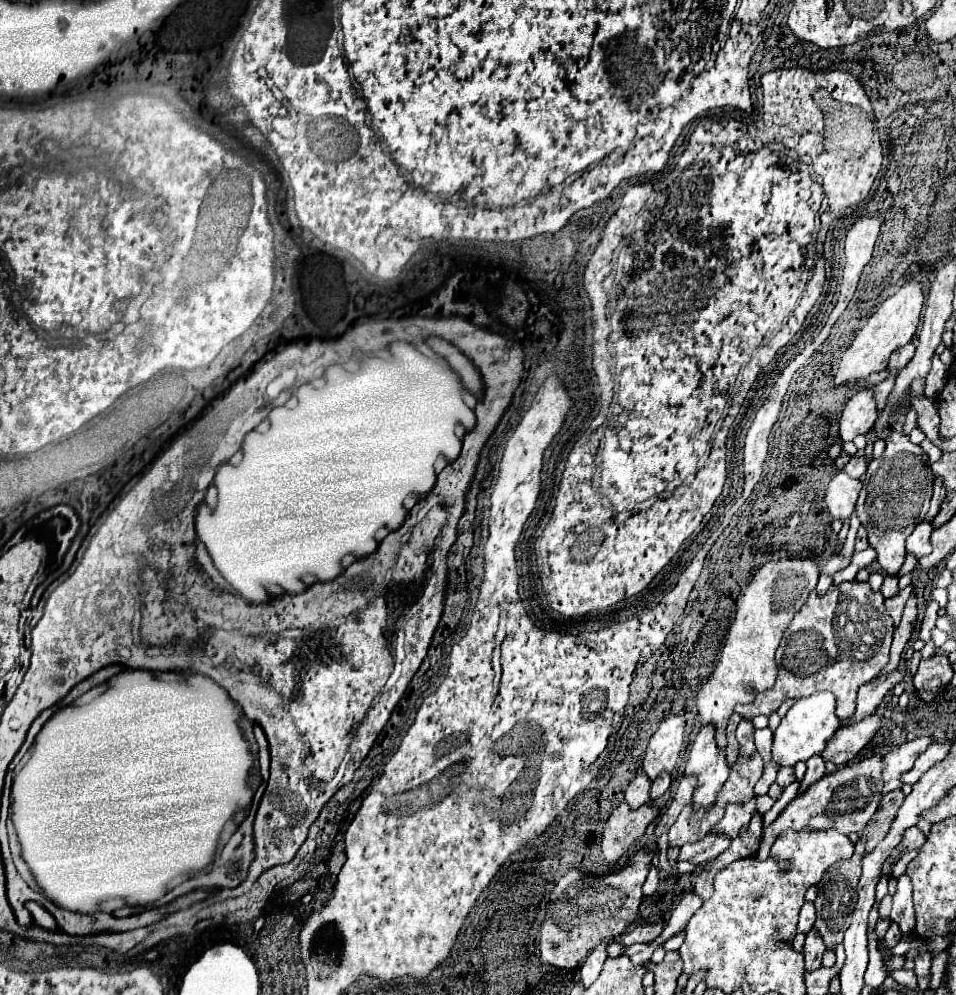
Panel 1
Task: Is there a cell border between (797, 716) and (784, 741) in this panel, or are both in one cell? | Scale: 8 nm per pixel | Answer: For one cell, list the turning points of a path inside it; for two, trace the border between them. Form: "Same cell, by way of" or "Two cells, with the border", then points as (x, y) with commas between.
Same cell, by way of (800, 740)

